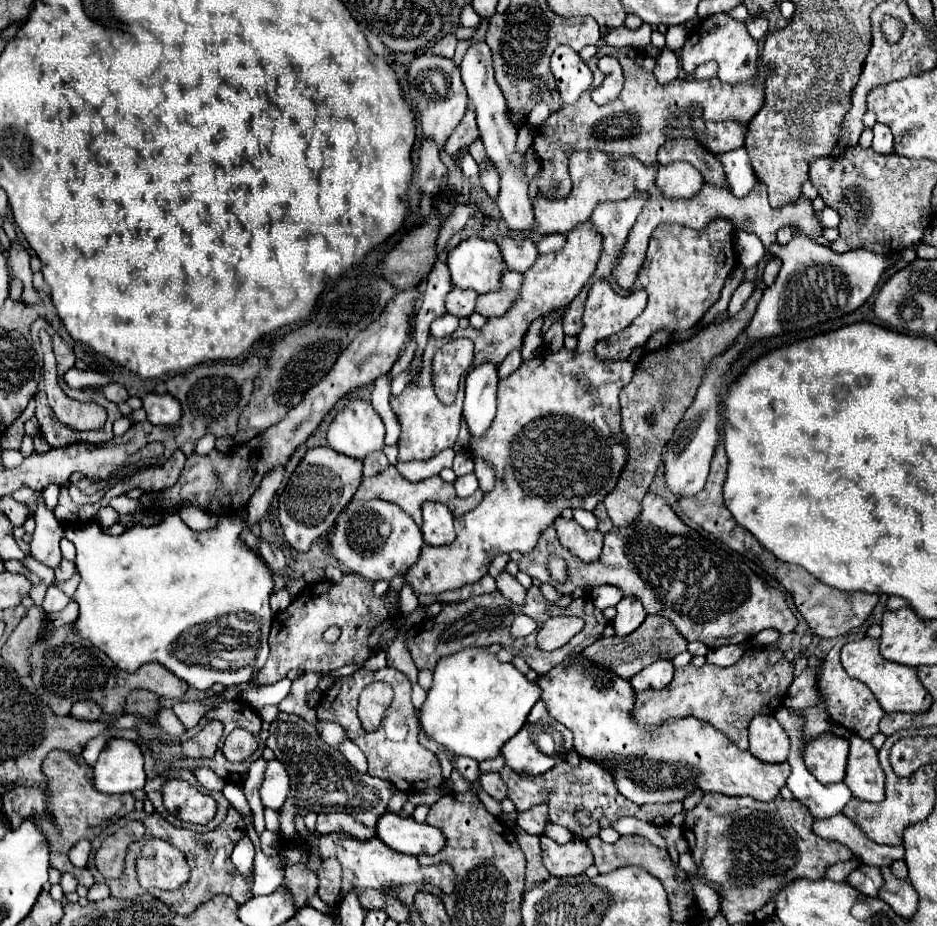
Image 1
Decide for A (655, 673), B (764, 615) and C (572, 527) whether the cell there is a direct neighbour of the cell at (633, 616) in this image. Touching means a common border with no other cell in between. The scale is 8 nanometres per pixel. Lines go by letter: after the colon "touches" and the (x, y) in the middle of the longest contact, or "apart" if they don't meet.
A: apart
B: touches (638, 600)
C: apart

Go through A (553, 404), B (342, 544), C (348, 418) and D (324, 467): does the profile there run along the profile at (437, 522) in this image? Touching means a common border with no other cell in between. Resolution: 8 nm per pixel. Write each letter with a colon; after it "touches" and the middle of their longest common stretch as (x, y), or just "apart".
A: touches (448, 543)
B: touches (422, 535)
C: apart
D: apart

